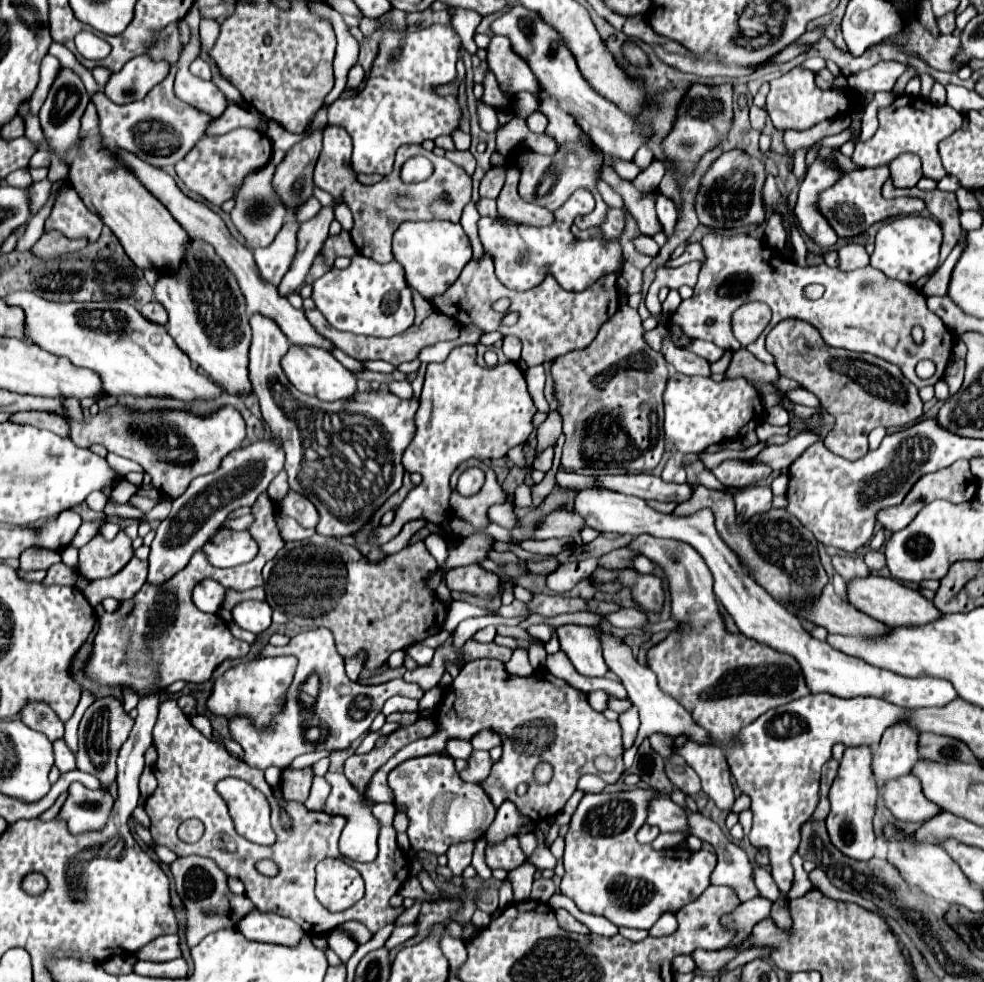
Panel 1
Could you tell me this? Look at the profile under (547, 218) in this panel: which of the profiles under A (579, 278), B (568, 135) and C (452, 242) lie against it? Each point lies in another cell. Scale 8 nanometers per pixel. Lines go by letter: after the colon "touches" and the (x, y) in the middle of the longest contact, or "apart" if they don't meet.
A: touches (539, 226)
B: touches (518, 191)
C: apart

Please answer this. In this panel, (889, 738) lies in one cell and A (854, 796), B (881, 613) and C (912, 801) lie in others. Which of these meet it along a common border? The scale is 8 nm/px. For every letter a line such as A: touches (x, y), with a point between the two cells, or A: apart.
A: touches (872, 773)
B: apart
C: touches (895, 779)

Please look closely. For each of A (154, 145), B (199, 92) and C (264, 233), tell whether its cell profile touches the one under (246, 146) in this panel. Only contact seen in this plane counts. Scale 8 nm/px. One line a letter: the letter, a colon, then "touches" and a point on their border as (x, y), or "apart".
A: touches (188, 151)
B: apart
C: touches (246, 176)

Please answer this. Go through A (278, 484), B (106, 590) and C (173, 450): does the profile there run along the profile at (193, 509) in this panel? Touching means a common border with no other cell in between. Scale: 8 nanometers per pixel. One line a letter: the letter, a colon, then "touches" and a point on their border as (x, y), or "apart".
A: touches (272, 480)
B: touches (147, 571)
C: touches (206, 474)

